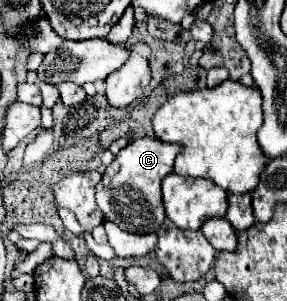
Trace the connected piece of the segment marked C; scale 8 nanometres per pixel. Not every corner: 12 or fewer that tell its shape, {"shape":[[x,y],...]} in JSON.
{"shape":[[138,138],[96,186],[102,214],[132,234],[164,222],[160,184],[180,144]]}

